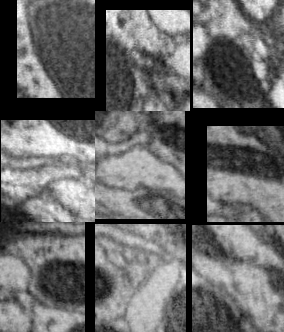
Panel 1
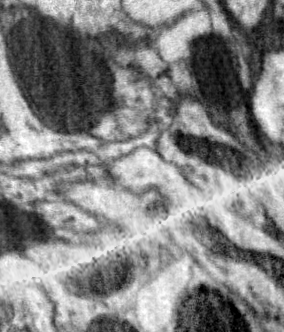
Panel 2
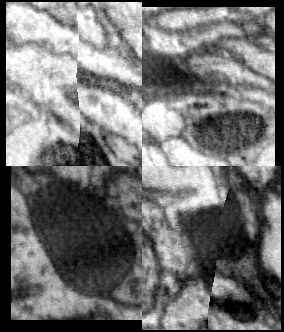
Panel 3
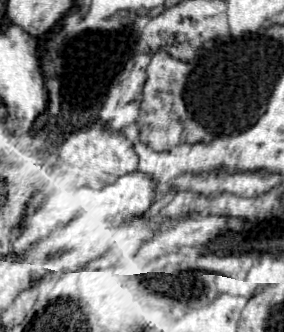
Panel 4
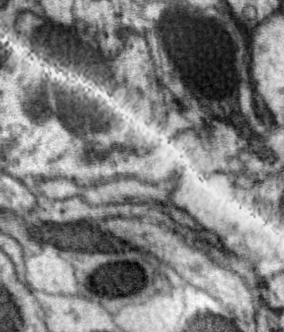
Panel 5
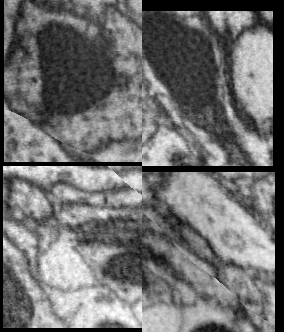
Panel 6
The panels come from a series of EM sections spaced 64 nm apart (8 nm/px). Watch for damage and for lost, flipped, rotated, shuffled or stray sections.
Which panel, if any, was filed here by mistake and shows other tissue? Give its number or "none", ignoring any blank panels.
none

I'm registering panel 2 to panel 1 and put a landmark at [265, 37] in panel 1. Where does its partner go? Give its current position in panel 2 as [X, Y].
[251, 39]

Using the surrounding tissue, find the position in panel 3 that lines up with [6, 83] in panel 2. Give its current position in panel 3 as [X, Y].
[27, 242]

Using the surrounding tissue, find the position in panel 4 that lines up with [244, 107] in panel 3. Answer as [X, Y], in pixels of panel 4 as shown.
[195, 264]

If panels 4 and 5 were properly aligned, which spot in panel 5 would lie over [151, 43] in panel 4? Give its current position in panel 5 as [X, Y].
[148, 37]

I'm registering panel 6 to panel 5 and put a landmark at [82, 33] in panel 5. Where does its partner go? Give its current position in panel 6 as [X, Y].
[80, 23]

